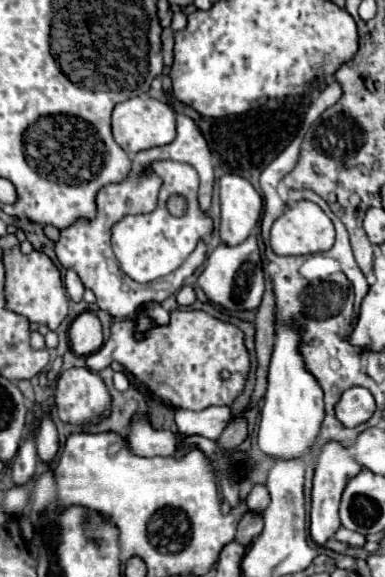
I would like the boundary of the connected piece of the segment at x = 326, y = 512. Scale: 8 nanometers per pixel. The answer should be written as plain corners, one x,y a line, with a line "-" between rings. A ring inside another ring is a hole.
327,443
317,459
315,467
315,479
313,479
313,493
311,493
311,539
317,545
325,545
329,537
335,535
335,531
341,527
339,523
339,499
341,493
351,477
355,477
361,471
361,465
347,455
347,449
335,443

